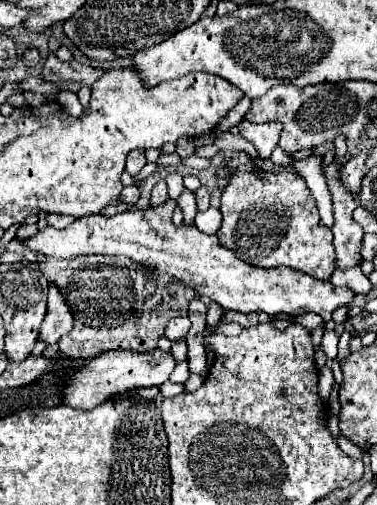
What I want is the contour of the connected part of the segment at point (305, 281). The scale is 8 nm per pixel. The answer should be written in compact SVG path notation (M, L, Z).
M168 199L166 203L150 207L146 211L124 211L114 217L88 215L76 219L66 229L46 227L36 235L24 239L22 245L32 253L62 259L74 259L78 255L124 255L136 263L152 267L154 275L168 273L172 279L184 281L200 297L218 301L226 311L264 311L268 315L302 315L306 311L314 311L324 321L330 321L334 309L348 307L356 297L356 293L348 287L334 287L330 281L314 279L302 271L288 269L284 265L276 269L258 269L248 263L242 263L230 249L218 243L216 235L206 235L194 225L174 227L172 213L174 201Z

